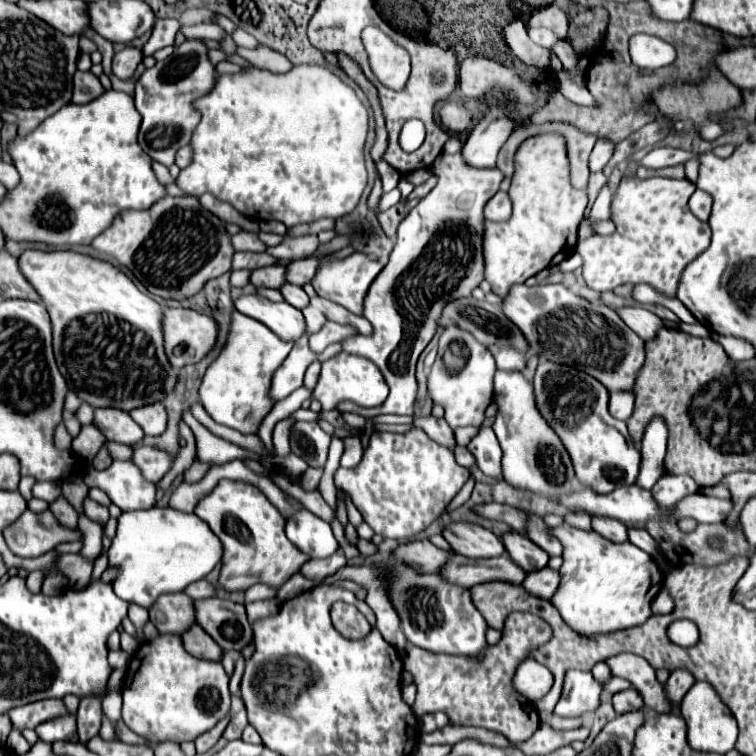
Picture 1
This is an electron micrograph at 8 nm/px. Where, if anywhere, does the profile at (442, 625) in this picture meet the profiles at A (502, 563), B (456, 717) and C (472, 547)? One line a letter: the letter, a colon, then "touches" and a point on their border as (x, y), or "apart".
A: touches (451, 582)
B: touches (446, 653)
C: apart

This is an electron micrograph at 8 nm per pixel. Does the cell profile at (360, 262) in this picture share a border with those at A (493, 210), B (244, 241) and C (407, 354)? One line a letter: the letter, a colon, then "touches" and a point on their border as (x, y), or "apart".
A: apart
B: apart
C: touches (367, 291)

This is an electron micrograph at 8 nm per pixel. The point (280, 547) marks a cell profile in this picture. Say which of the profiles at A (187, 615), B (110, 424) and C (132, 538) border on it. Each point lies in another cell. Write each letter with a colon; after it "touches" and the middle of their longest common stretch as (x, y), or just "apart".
A: apart
B: apart
C: touches (212, 532)

